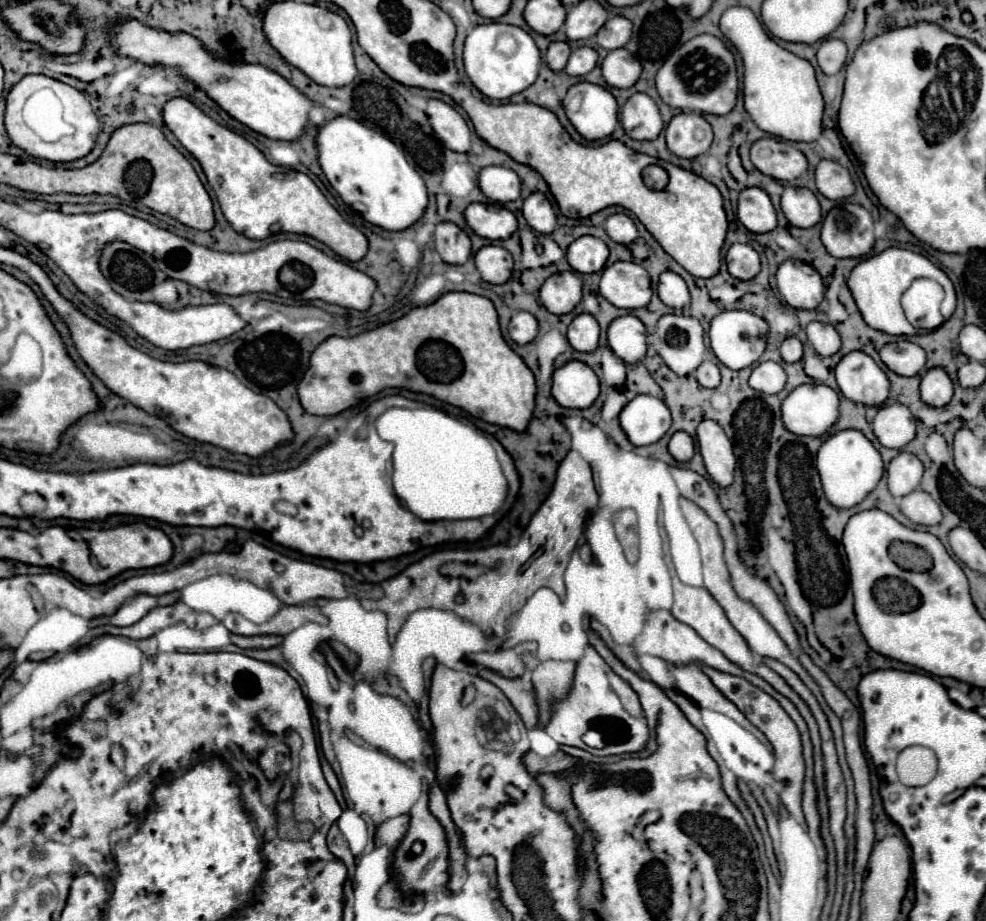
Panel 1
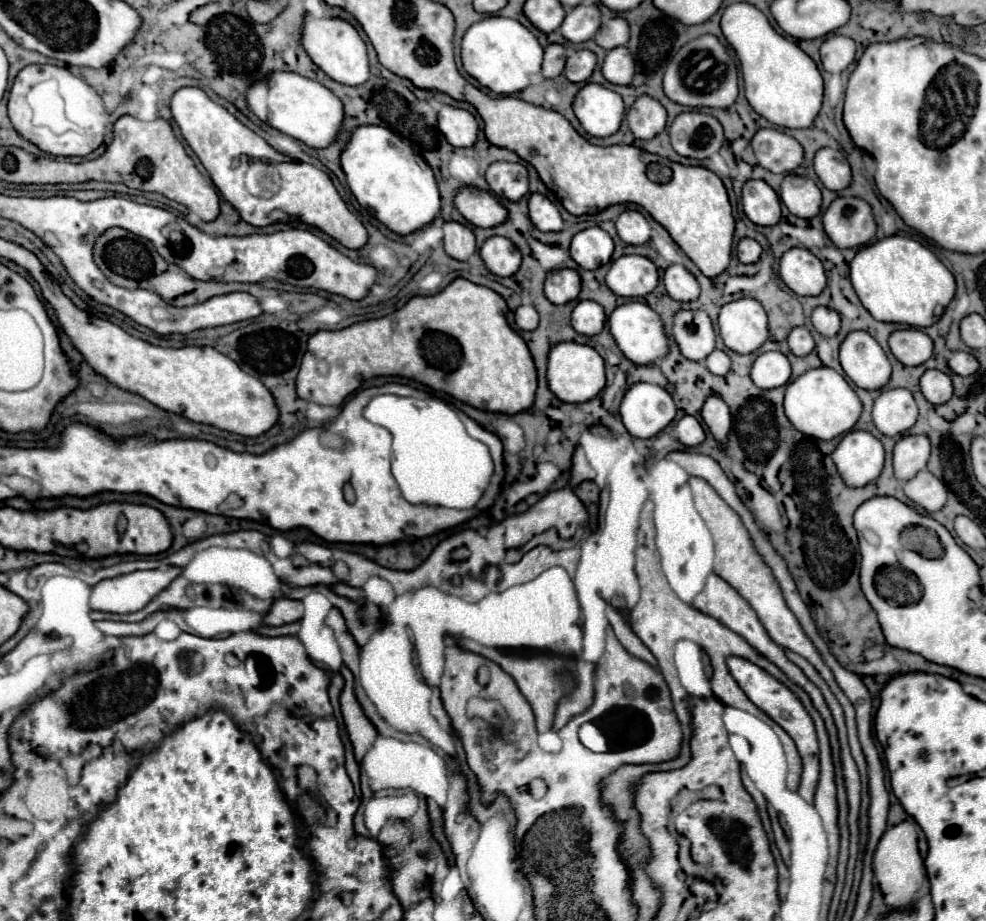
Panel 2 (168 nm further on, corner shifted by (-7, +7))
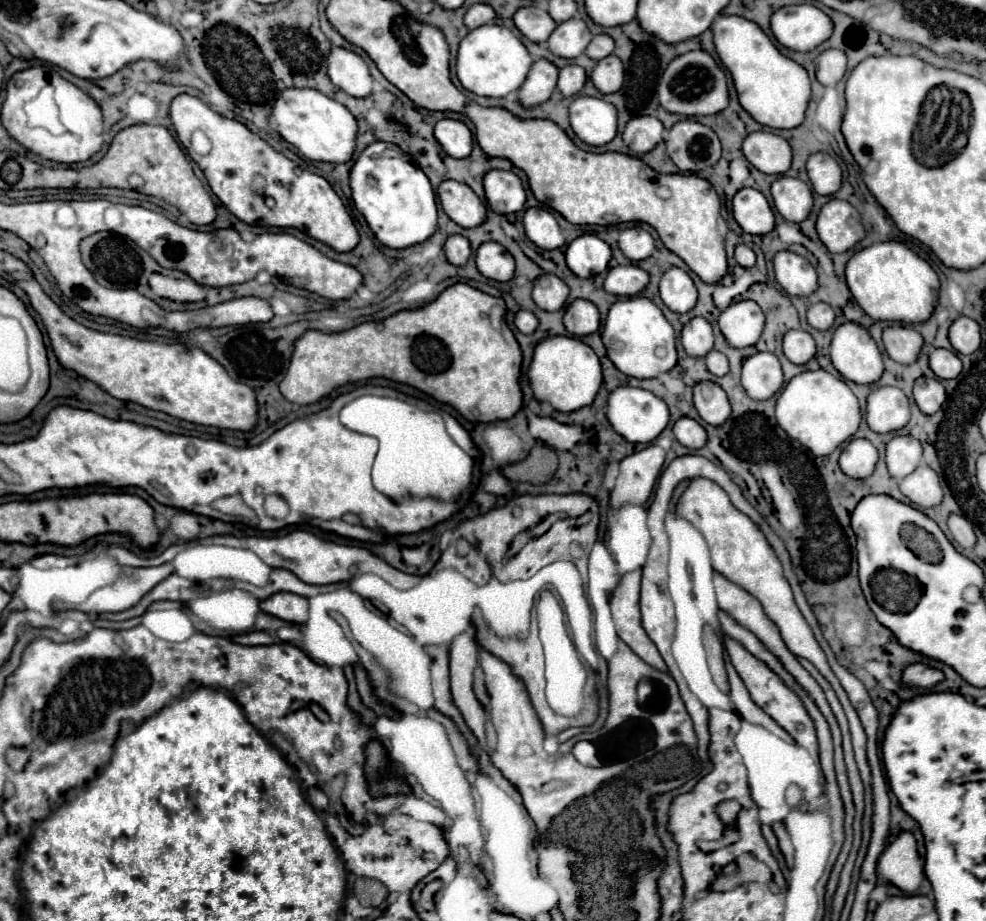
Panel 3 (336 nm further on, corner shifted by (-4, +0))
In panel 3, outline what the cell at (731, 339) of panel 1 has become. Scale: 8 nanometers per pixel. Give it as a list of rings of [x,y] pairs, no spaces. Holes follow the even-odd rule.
[[[753,300],[731,304],[719,318],[719,328],[727,342],[735,348],[753,346],[765,326],[763,310]]]

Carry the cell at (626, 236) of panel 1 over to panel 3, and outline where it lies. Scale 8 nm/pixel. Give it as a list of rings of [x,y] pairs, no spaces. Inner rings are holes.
[[[627,228],[619,236],[619,248],[629,260],[641,262],[653,254],[655,240],[649,232],[645,232],[641,228]]]

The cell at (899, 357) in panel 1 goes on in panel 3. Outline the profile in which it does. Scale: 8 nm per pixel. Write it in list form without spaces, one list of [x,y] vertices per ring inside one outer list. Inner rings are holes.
[[[887,326],[883,330],[883,346],[887,354],[901,364],[911,364],[919,358],[923,338],[917,330],[905,326]]]

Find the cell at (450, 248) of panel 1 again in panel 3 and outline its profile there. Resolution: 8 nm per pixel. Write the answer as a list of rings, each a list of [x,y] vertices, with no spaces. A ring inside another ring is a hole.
[[[449,236],[445,242],[445,254],[447,260],[455,266],[463,266],[469,260],[471,248],[469,248],[469,240],[465,236]]]

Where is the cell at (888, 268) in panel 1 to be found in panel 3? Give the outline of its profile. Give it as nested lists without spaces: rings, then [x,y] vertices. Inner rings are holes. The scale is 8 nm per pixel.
[[[879,242],[861,248],[847,262],[845,276],[859,306],[875,320],[923,322],[931,316],[939,294],[939,278],[933,268],[901,242]]]

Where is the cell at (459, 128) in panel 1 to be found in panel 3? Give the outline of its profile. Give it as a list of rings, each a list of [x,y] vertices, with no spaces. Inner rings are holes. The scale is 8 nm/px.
[[[439,120],[435,124],[435,138],[453,158],[467,158],[471,154],[471,130],[459,120]]]

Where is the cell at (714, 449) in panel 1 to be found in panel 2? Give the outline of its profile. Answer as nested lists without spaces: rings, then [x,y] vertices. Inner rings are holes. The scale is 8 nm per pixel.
[[[716,395],[708,397],[702,407],[702,419],[704,419],[706,427],[710,429],[710,433],[714,435],[714,439],[718,441],[718,445],[724,449],[728,445],[728,433],[730,433],[730,425],[732,425],[728,405]]]

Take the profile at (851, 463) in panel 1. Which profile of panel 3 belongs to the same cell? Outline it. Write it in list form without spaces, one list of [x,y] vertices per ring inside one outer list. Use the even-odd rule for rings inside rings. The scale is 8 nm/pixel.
[[[851,440],[841,452],[839,466],[851,478],[867,478],[877,464],[877,448],[869,440]]]

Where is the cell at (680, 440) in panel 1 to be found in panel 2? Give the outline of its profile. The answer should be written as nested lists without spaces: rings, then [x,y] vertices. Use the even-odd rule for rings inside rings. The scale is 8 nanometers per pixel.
[[[686,415],[674,427],[674,437],[686,447],[694,447],[694,445],[700,445],[704,441],[704,429],[696,417]]]

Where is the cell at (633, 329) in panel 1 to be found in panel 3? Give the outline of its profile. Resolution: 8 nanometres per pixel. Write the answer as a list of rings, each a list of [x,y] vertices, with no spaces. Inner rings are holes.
[[[633,296],[619,300],[609,308],[603,326],[603,344],[607,348],[609,360],[627,376],[633,378],[655,378],[669,372],[677,364],[675,330],[663,316],[661,308],[643,296]]]

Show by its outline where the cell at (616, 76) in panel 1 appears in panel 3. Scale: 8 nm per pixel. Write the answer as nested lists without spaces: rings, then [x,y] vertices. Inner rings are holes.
[[[611,54],[597,62],[597,66],[591,74],[591,80],[601,94],[611,94],[611,92],[619,90],[619,86],[623,84],[623,64],[619,62],[617,56]]]

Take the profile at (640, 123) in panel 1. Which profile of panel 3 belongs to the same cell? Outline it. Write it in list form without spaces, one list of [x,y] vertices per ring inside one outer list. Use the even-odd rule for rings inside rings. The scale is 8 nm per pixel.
[[[637,116],[627,122],[627,132],[623,132],[623,142],[637,154],[651,152],[663,134],[663,124],[653,116]]]

